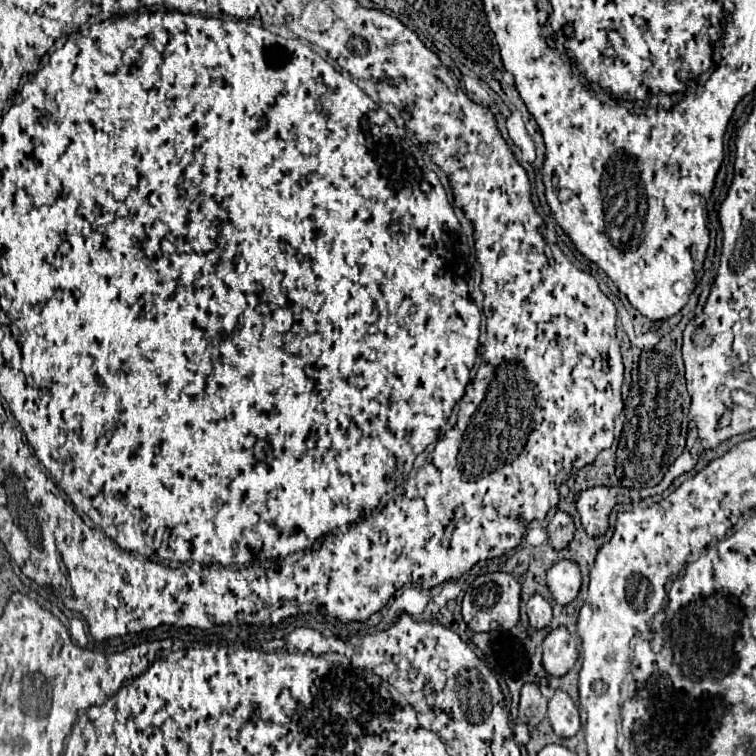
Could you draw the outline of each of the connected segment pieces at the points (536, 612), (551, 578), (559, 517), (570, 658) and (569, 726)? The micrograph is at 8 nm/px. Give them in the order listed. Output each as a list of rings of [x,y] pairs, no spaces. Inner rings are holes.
[[[534,594],[526,604],[526,614],[530,618],[530,626],[544,628],[552,622],[552,606],[540,594]]]
[[[572,560],[556,562],[548,570],[546,580],[548,580],[548,588],[552,592],[552,598],[562,606],[570,604],[578,596],[578,590],[580,590],[580,584],[582,584],[580,568]]]
[[[556,512],[548,524],[548,536],[550,544],[556,550],[562,550],[568,546],[568,542],[574,538],[574,522],[566,512]]]
[[[566,626],[554,628],[546,638],[544,638],[544,656],[542,664],[548,674],[552,676],[564,676],[568,670],[578,660],[578,650],[576,650],[576,640],[570,636]]]
[[[556,690],[548,700],[548,720],[560,738],[572,738],[580,730],[578,706],[564,690]]]

